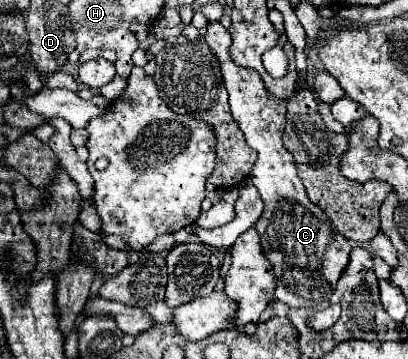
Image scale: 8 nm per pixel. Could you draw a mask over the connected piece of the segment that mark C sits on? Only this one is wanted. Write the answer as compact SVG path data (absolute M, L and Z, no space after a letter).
M218 21L208 23L204 41L220 63L232 117L246 135L248 145L258 151L258 161L254 163L250 177L264 201L264 213L258 219L256 229L260 233L264 253L274 265L274 275L278 277L276 299L286 303L288 307L318 307L320 303L328 301L328 291L334 289L344 269L348 267L352 245L342 233L334 229L326 213L310 203L304 185L296 175L294 159L282 145L282 129L286 125L286 101L266 91L258 71L240 67L232 61L228 51L232 37L228 29L224 29Z

